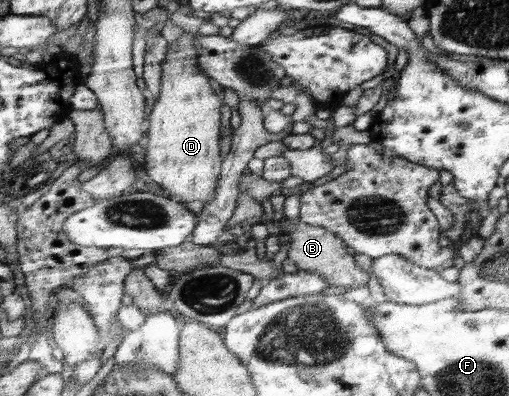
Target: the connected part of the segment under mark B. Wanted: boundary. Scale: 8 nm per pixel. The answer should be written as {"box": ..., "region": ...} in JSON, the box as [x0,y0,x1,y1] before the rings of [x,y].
{"box":[283,218,370,290],"region":[[[286,218],[283,232],[288,235],[290,244],[287,258],[299,270],[324,275],[331,286],[351,286],[346,287],[347,290],[367,286],[370,272],[366,273],[358,267],[354,256],[348,253],[345,242],[334,233],[331,233],[327,228],[311,225],[300,219],[292,222],[292,219]]]}

